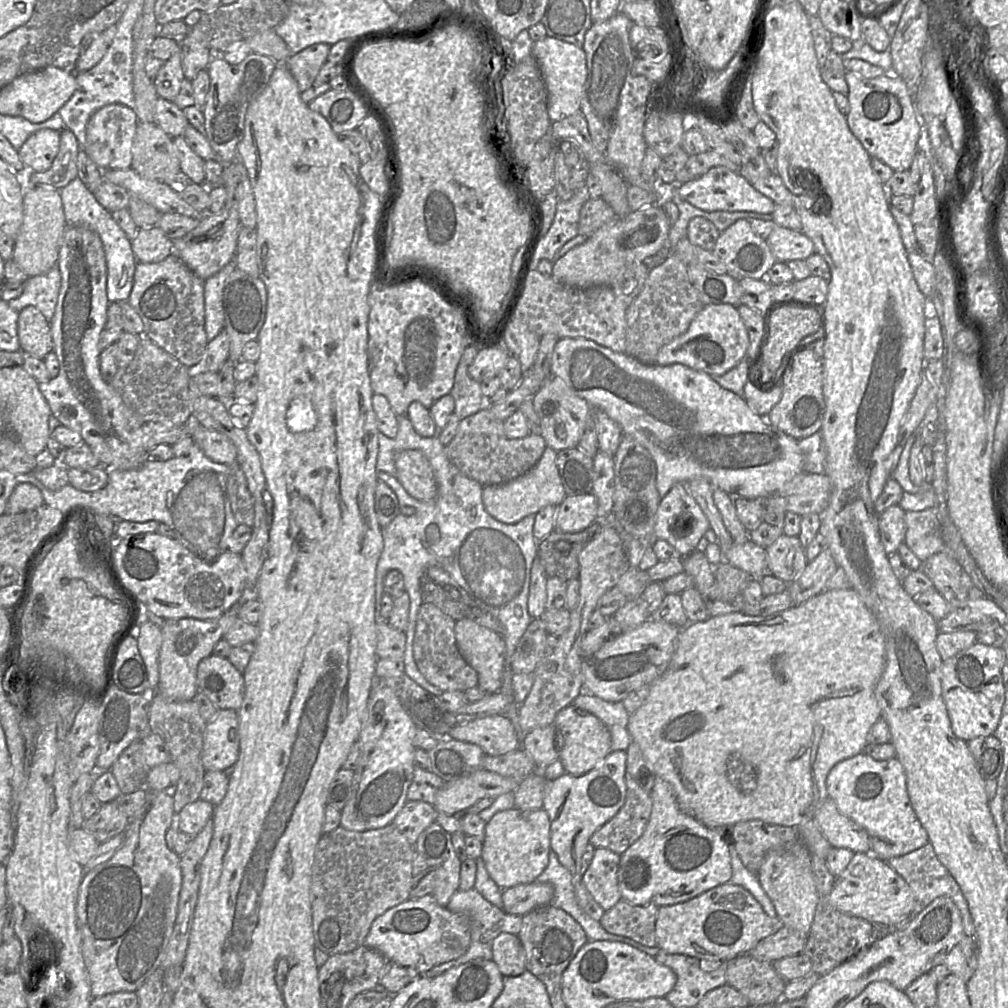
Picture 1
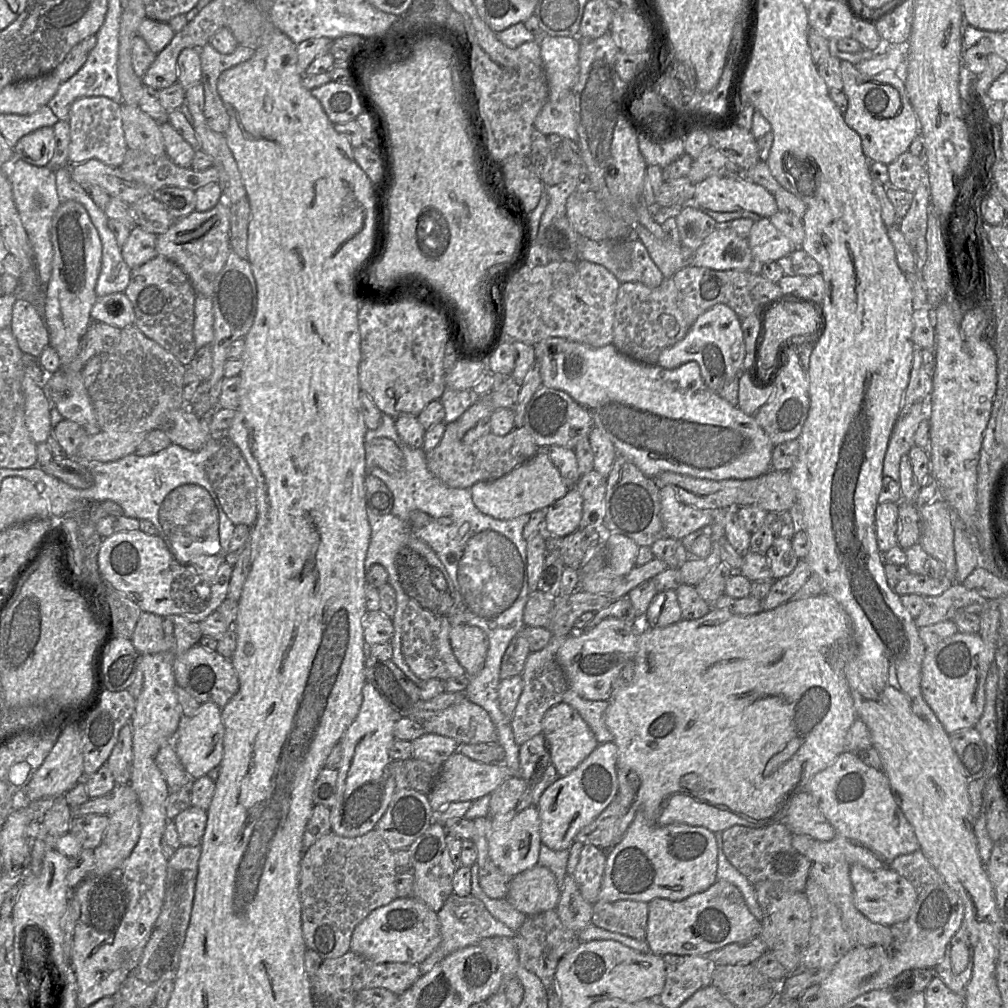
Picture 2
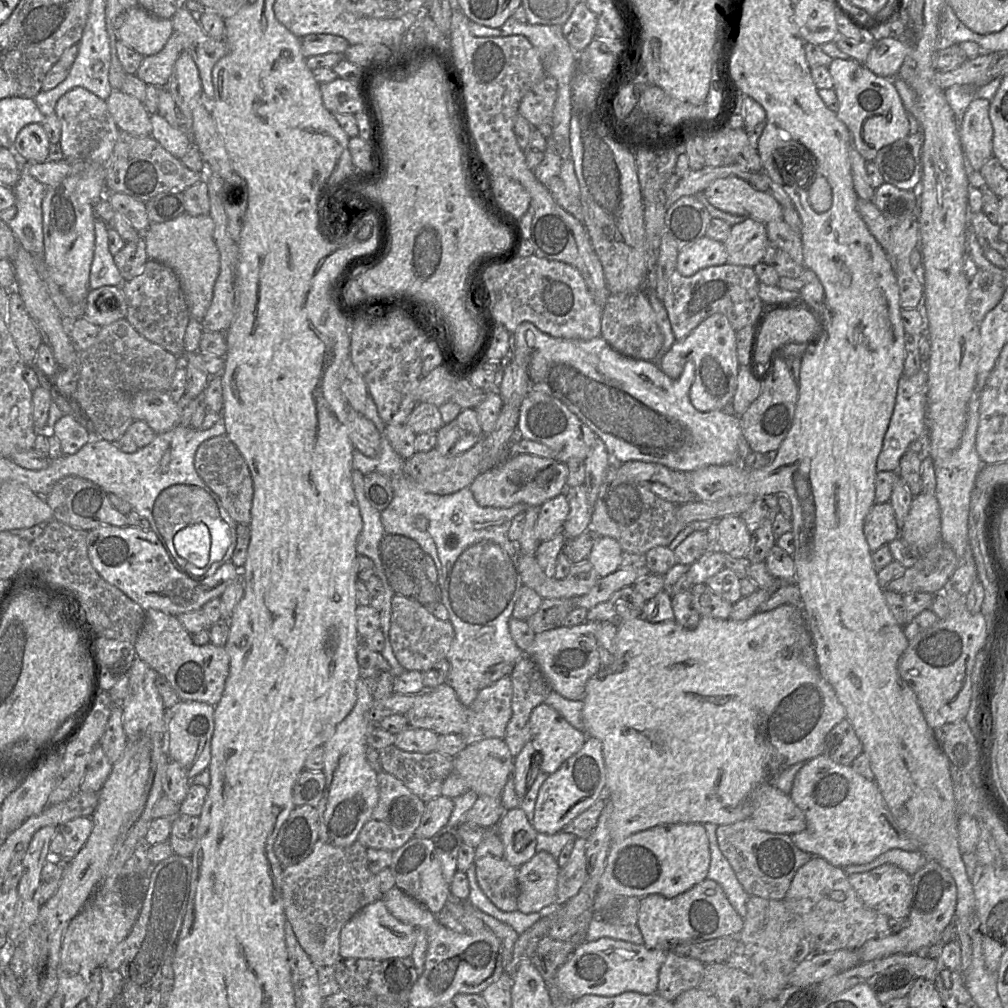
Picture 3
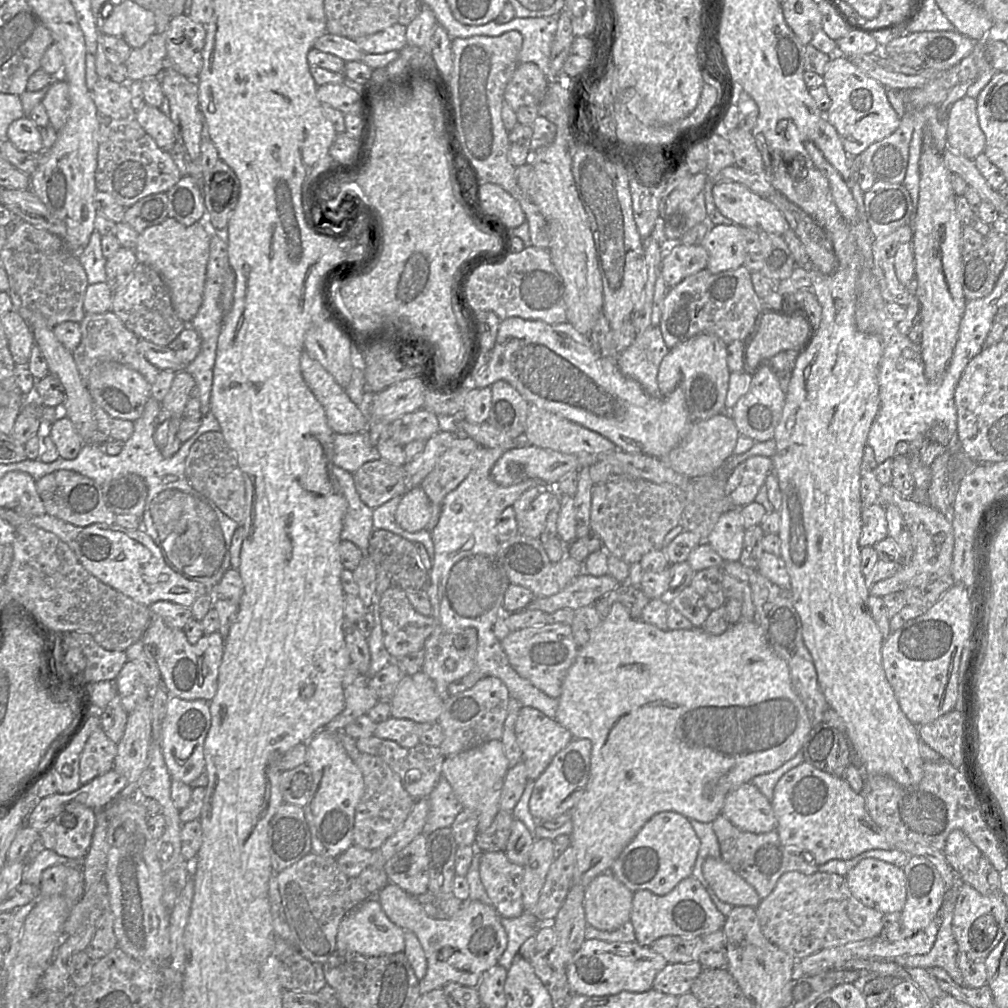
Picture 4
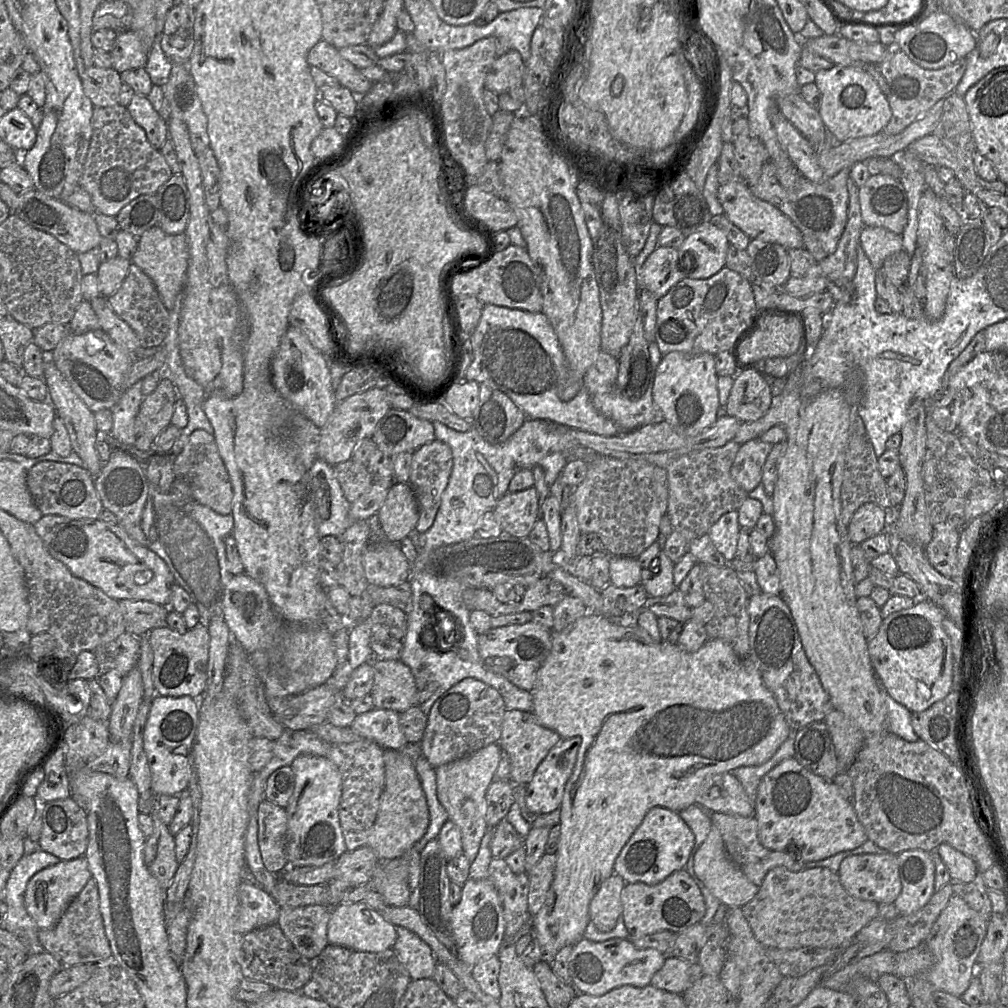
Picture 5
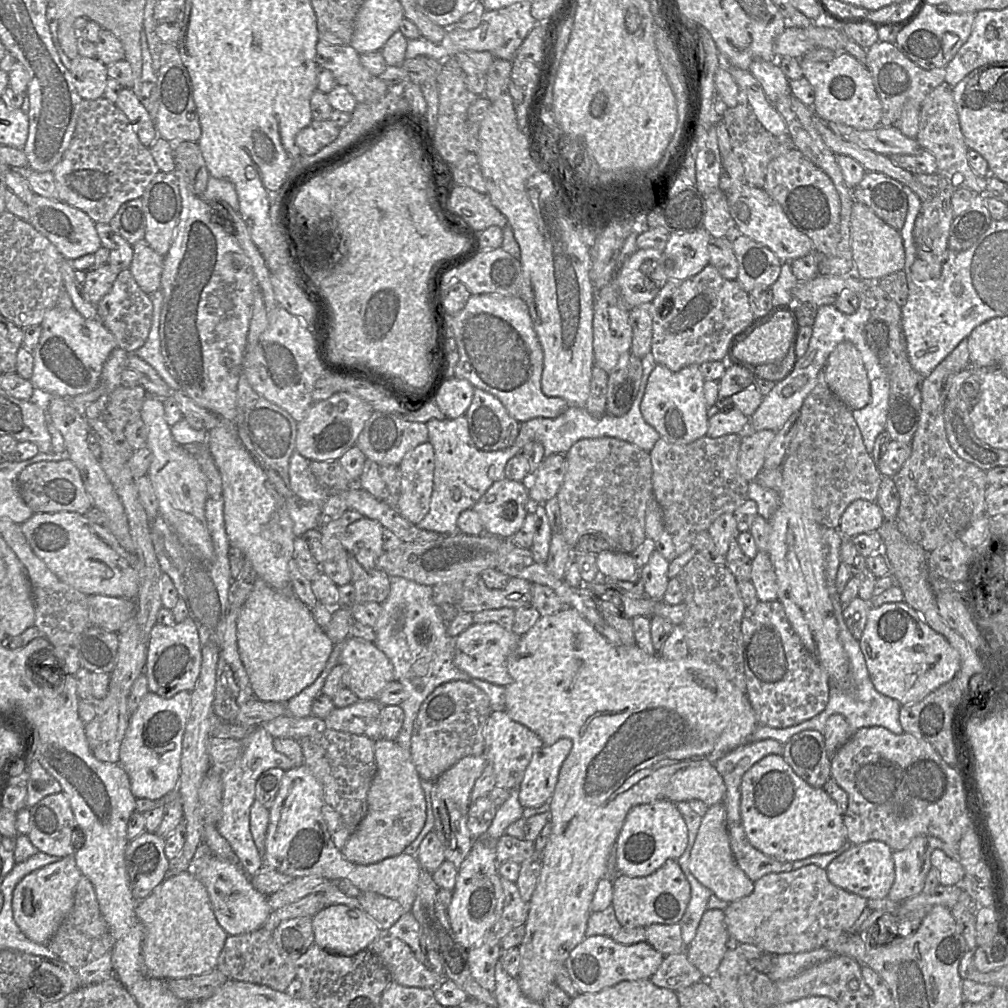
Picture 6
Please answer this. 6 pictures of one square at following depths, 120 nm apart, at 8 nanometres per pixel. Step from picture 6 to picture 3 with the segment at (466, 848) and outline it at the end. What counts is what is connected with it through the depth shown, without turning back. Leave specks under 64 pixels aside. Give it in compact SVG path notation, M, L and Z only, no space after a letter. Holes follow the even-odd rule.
M490 738L465 747L452 759L453 771L468 784L470 791L479 796L501 798L503 789L514 772L514 757L503 739Z

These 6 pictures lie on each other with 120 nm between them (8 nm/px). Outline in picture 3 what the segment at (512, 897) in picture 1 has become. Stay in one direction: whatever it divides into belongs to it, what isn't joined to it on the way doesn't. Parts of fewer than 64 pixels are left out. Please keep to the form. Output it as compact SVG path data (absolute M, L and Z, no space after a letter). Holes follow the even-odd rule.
M546 851L536 852L518 868L518 911L545 913L556 905L558 861Z

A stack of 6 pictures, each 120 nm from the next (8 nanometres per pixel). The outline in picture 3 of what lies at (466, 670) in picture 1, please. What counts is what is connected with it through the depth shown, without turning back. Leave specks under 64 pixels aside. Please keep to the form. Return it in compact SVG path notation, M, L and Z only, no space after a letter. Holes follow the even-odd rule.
M392 596L389 639L394 656L408 671L424 672L446 659L454 638L450 620L441 620L428 612L420 603L404 596Z

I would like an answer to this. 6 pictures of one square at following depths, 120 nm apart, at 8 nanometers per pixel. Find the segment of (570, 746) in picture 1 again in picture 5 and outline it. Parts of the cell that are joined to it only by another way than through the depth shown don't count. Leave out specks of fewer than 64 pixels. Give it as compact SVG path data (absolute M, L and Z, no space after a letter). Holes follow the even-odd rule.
M507 710L503 716L502 731L498 745L501 750L507 752L510 758L509 780L514 785L528 784L539 764L561 740L562 738L558 733L543 726L532 712Z

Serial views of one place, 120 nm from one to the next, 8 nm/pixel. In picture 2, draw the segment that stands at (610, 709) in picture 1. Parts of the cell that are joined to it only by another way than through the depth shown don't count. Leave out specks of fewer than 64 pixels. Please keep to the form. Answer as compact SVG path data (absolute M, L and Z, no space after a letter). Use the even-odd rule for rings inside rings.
M569 689L565 692L562 703L570 705L580 714L592 730L598 743L613 742L613 735L605 722L608 701L587 700Z

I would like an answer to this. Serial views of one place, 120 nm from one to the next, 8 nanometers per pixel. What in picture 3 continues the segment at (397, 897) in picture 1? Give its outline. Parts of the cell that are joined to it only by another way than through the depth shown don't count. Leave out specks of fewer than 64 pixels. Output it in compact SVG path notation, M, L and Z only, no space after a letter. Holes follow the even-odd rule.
M318 841L312 852L298 864L282 872L282 894L286 920L304 951L316 967L334 967L340 956L340 932L342 927L363 907L382 899L376 874L369 869L367 848L359 841L347 847L336 847Z

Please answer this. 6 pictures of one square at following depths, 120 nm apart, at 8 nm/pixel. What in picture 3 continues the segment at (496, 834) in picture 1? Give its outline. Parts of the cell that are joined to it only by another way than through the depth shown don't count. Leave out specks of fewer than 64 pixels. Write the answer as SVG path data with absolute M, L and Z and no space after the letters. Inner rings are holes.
M520 807L506 811L496 824L496 831L510 865L519 868L535 855L537 832Z

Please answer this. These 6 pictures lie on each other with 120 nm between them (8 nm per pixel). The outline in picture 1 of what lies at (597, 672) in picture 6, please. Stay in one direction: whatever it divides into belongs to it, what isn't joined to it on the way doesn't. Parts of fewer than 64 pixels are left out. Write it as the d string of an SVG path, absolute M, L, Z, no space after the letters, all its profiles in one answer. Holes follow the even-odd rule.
M852 588L825 589L805 602L797 604L783 611L778 611L770 615L747 615L742 612L732 612L717 616L709 616L705 621L688 623L681 629L676 649L670 663L664 673L649 686L649 694L645 702L629 716L628 731L632 741L640 746L645 758L652 765L656 777L660 777L670 783L679 806L688 814L693 816L700 823L708 828L733 828L741 821L760 820L767 824L797 827L802 823L813 820L817 811L829 798L826 788L826 779L830 770L840 761L854 757L863 753L867 746L867 734L875 722L882 717L881 709L875 697L875 686L880 679L885 666L885 636L875 616L867 608L859 594Z

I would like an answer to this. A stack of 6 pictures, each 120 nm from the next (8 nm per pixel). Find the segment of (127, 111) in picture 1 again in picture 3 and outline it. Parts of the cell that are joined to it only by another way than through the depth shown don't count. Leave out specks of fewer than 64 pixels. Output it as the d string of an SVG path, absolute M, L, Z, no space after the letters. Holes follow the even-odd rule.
M75 87L59 98L55 114L61 123L60 146L64 159L105 165L112 155L119 133L106 101L85 88Z

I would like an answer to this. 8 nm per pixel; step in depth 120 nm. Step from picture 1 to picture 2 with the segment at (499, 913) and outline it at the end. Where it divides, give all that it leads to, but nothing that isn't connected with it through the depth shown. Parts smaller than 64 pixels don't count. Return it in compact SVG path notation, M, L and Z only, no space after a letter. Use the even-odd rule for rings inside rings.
M452 893L441 910L437 912L437 916L442 937L441 943L426 960L418 965L421 976L430 972L437 963L449 954L468 946L478 945L482 939L502 936L513 941L516 935L513 930L494 918L485 905L471 894L461 897Z

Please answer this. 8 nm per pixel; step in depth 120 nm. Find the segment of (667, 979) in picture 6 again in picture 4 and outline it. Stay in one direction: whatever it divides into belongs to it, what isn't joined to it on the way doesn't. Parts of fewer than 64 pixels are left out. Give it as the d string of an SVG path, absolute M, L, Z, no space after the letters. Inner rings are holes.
M698 962L668 963L654 978L653 988L676 996L690 992L691 986L703 967Z

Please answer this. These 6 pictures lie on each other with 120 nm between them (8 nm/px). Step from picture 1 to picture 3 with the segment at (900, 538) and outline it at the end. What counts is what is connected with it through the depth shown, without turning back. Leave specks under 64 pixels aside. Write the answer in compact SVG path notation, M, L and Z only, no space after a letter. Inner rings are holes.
M889 502L875 503L865 519L864 534L871 552L900 536L895 513Z

